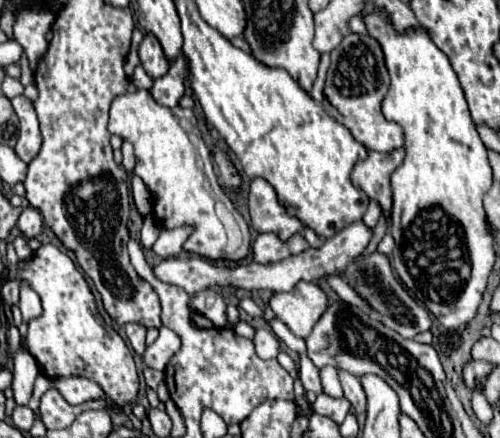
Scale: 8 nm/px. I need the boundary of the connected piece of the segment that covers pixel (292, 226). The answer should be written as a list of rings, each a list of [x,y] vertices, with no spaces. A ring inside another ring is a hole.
[[[253,179],[251,183],[249,213],[255,231],[271,231],[277,233],[279,239],[287,239],[303,227],[299,219],[287,215],[287,211],[279,205],[275,189],[265,179]]]

